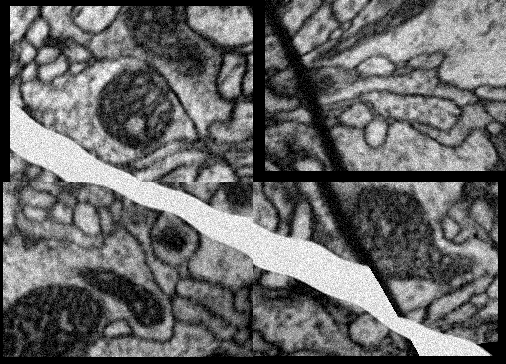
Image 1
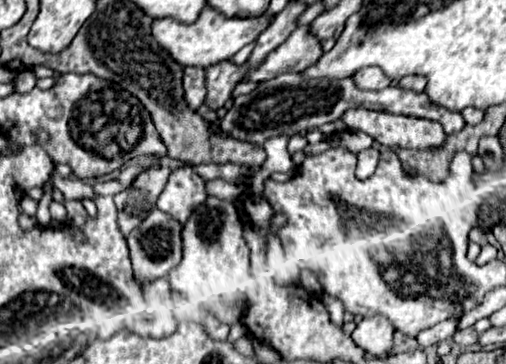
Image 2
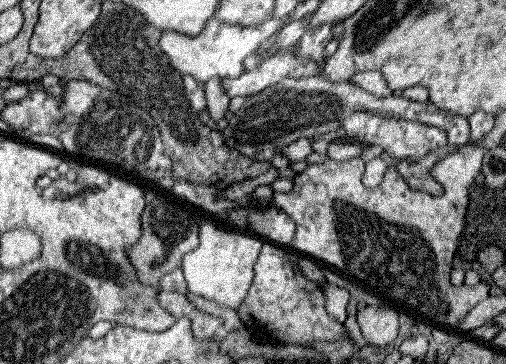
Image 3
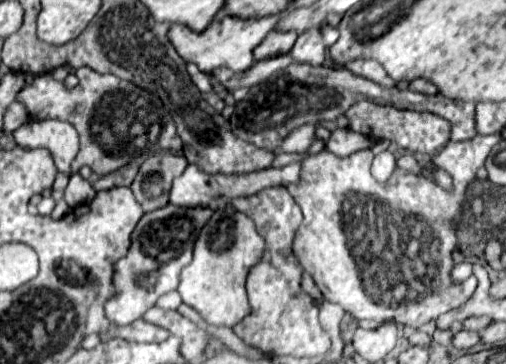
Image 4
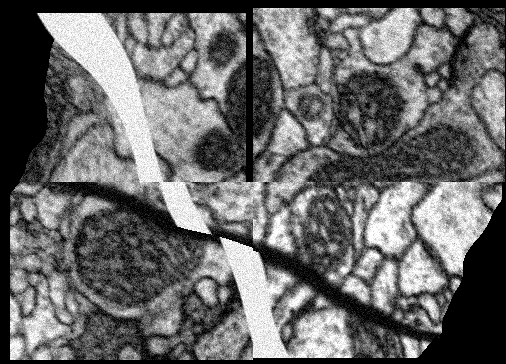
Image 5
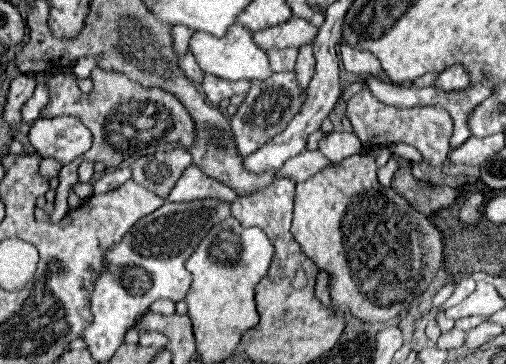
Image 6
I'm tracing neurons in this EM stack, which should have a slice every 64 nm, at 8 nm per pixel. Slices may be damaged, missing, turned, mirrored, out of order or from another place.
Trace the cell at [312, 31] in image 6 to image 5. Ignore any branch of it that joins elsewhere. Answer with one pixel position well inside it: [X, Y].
[385, 293]

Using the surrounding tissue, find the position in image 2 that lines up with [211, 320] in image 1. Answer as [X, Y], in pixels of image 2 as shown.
[210, 316]

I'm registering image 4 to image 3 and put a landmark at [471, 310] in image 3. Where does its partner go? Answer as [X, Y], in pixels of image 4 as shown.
[477, 295]

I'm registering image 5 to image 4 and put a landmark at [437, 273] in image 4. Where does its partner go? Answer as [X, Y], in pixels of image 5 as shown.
[88, 291]

